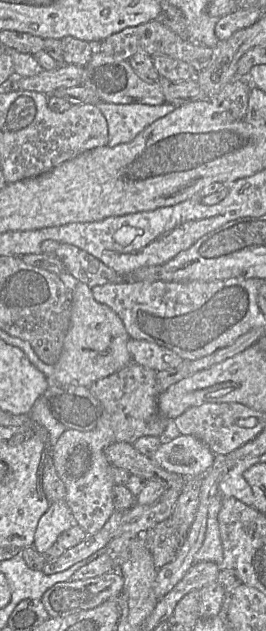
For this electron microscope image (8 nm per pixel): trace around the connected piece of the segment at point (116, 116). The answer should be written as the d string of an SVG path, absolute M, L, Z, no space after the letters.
M97 102L96 106L106 118L110 147L132 141L153 122L176 109L167 102L160 105Z

